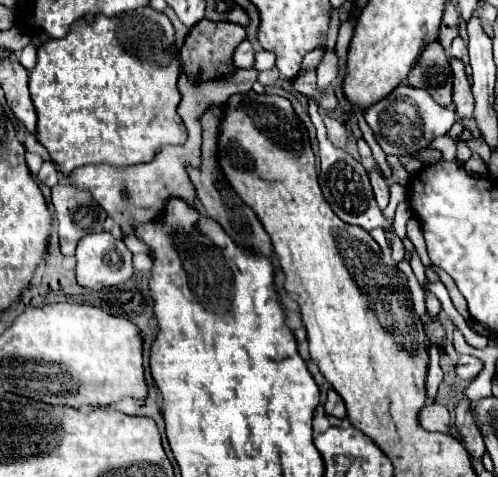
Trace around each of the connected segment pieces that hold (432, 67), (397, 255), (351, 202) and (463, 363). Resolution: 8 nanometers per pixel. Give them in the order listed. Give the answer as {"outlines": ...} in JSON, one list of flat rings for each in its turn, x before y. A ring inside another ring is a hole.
{"outlines":[[[438,41,422,51,414,69,408,73,408,85,426,89,440,105,452,103,452,71,448,55]],[[388,231,386,235,388,235,388,239,392,241,392,257,400,263,400,261,404,259,404,245,402,245,402,241,398,239,398,235,394,235,394,231]],[[308,97,308,113,310,113,312,123,314,123,316,129,318,129,320,158,320,175,318,175,318,181,320,181,320,189,322,189,326,201,330,203,332,211,334,211,344,223,358,225,358,227,362,227,362,229,366,229,366,231,372,231,372,229,376,229,376,227,386,229,386,227,388,227,388,221,384,219,380,207,376,205,376,199,374,199,374,193,372,193,372,187,370,187,370,179,368,179,366,169,364,169,352,155,348,155,346,151,336,151,336,149,332,147,332,143,328,143,320,107,318,107,318,103,316,103,314,99,310,99,310,97]],[[460,355,458,359,458,365,456,365,456,373,460,379,468,381,468,379,474,379,478,373,482,371,482,361,472,357,472,355]]]}

